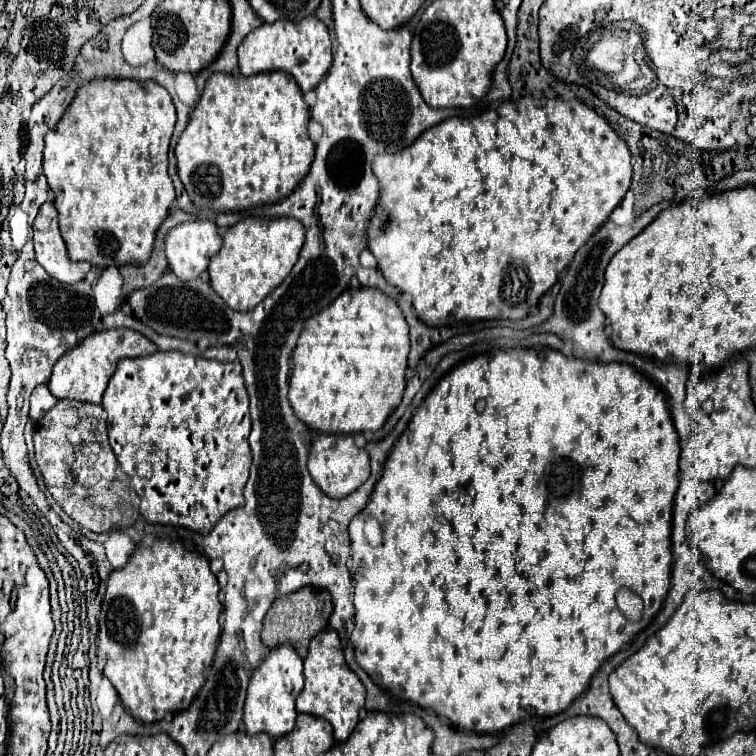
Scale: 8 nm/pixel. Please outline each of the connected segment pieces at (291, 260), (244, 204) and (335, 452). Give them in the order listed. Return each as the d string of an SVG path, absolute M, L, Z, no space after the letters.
M292 217L284 219L244 219L228 229L222 249L208 265L214 291L234 309L254 309L272 289L276 289L294 267L304 245L304 225Z
M266 71L266 73L258 73L258 75L250 75L250 77L234 77L234 75L226 75L226 73L214 73L204 91L202 97L196 105L196 109L190 115L190 121L184 129L184 133L178 137L174 155L176 155L176 169L178 169L178 177L184 185L184 189L188 191L190 199L194 201L194 205L202 211L218 211L218 213L236 213L236 211L244 211L248 207L254 205L266 205L266 203L278 203L284 197L288 197L296 185L308 175L308 169L314 161L314 143L308 137L308 119L310 119L310 109L302 99L302 91L296 83L296 79L284 71Z
M320 433L316 443L310 449L308 457L308 469L314 479L314 483L332 499L342 499L356 491L366 477L370 475L370 457L366 449L356 447L352 435L326 435Z

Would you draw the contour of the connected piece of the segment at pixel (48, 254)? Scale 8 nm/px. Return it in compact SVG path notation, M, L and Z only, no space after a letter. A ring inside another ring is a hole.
M46 201L40 207L32 227L34 227L36 261L48 271L48 275L68 285L74 281L82 281L84 275L90 271L90 263L84 261L76 263L68 257L66 243L60 235L58 211L52 201Z

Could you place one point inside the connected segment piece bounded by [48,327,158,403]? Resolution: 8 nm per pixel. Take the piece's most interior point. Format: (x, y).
(82, 374)

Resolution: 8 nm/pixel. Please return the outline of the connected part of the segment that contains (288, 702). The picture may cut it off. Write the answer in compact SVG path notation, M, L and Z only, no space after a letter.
M278 645L270 651L270 655L262 661L262 665L256 669L256 673L250 679L246 705L244 705L244 729L248 735L254 733L266 733L270 739L278 739L284 733L290 733L294 729L296 721L296 709L294 701L304 689L304 677L302 677L302 659L292 649L292 645Z

